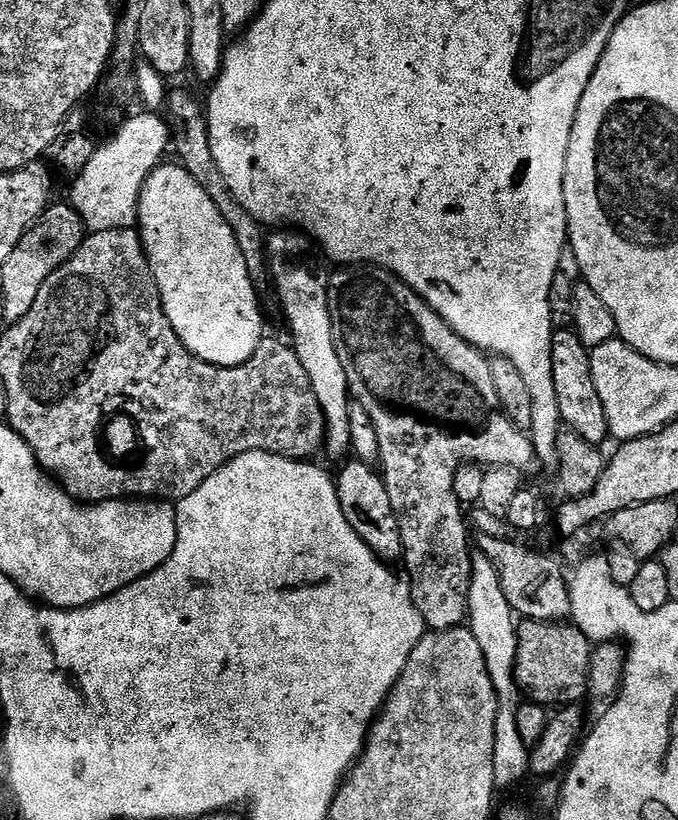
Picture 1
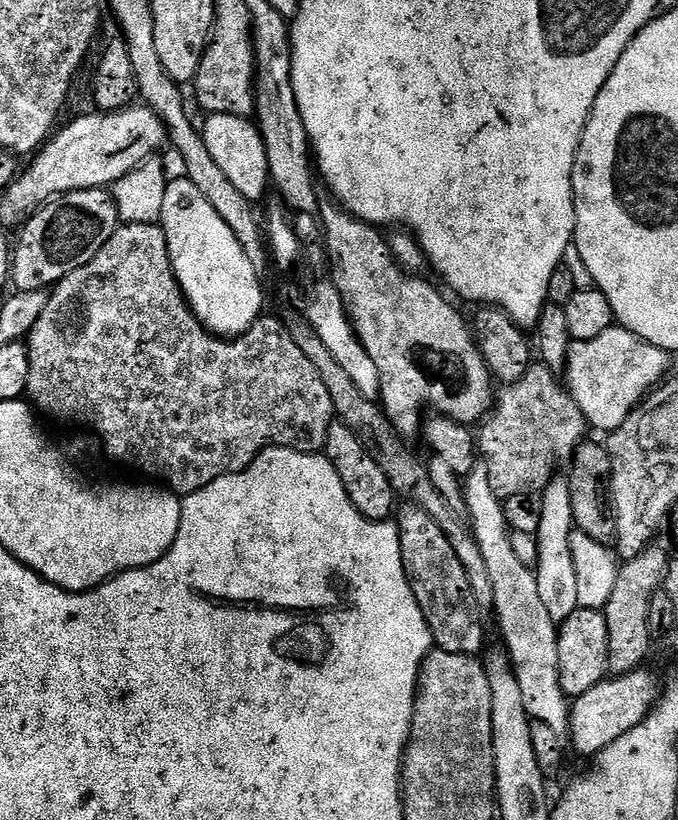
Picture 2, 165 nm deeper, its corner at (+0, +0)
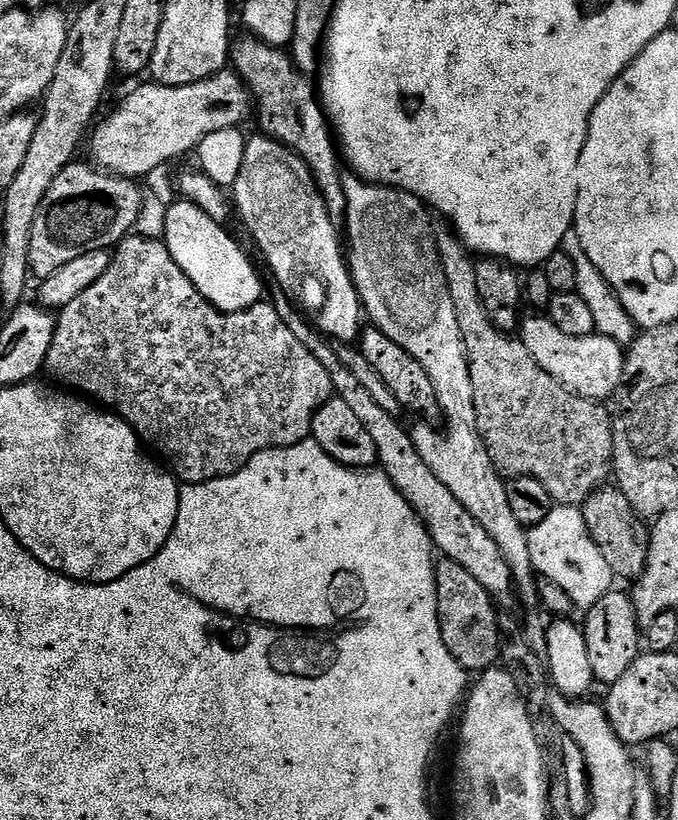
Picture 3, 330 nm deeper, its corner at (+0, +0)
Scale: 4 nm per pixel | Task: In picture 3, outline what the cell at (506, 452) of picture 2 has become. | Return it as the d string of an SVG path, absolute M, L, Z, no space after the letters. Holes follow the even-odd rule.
M437 227L434 235L436 237L436 249L438 250L438 258L442 262L442 270L446 274L446 286L450 286L450 298L454 302L454 315L458 318L458 330L462 334L462 342L464 343L464 353L468 359L470 366L470 382L474 386L474 410L476 411L476 431L480 434L486 450L490 454L490 458L494 462L497 472L505 477L525 476L526 478L534 478L538 482L542 482L542 486L546 486L546 490L550 494L550 498L560 506L583 506L588 497L588 493L595 487L601 487L604 480L596 476L596 472L600 472L606 468L606 426L611 425L613 413L604 409L605 405L598 400L587 400L581 396L574 395L570 390L566 390L557 380L550 378L550 374L546 374L546 370L542 370L538 366L538 362L534 362L534 358L530 358L530 350L526 350L519 338L513 338L507 332L500 332L490 322L490 318L486 318L486 310L482 306L482 298L478 294L478 285L474 270L476 269L476 260L473 253L469 252L464 241L456 235L451 227Z

